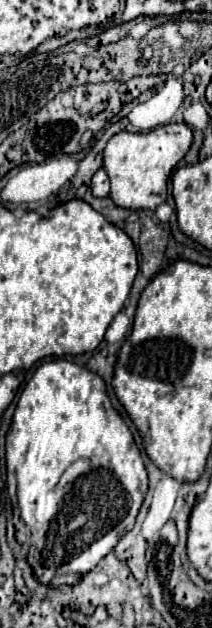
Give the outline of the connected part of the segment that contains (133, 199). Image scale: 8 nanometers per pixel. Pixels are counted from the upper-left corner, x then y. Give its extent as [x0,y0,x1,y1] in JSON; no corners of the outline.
[103,124,193,210]

